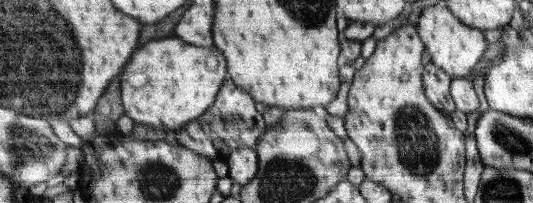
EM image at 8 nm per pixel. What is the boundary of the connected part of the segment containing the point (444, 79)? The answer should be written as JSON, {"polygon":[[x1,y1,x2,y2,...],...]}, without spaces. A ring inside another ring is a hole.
{"polygon":[[434,63,426,65,424,84,428,100,445,115,449,115,457,110,457,104,451,93,452,83,453,77,444,71,444,69]]}

